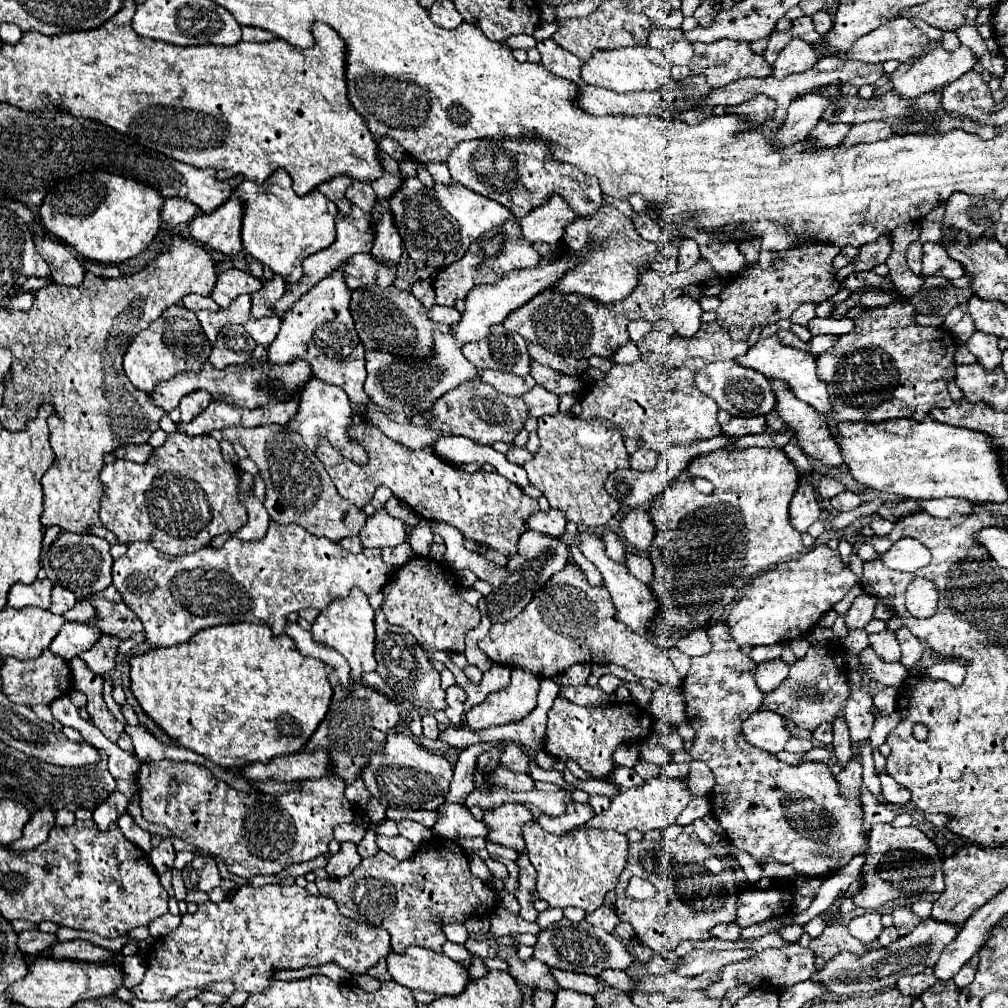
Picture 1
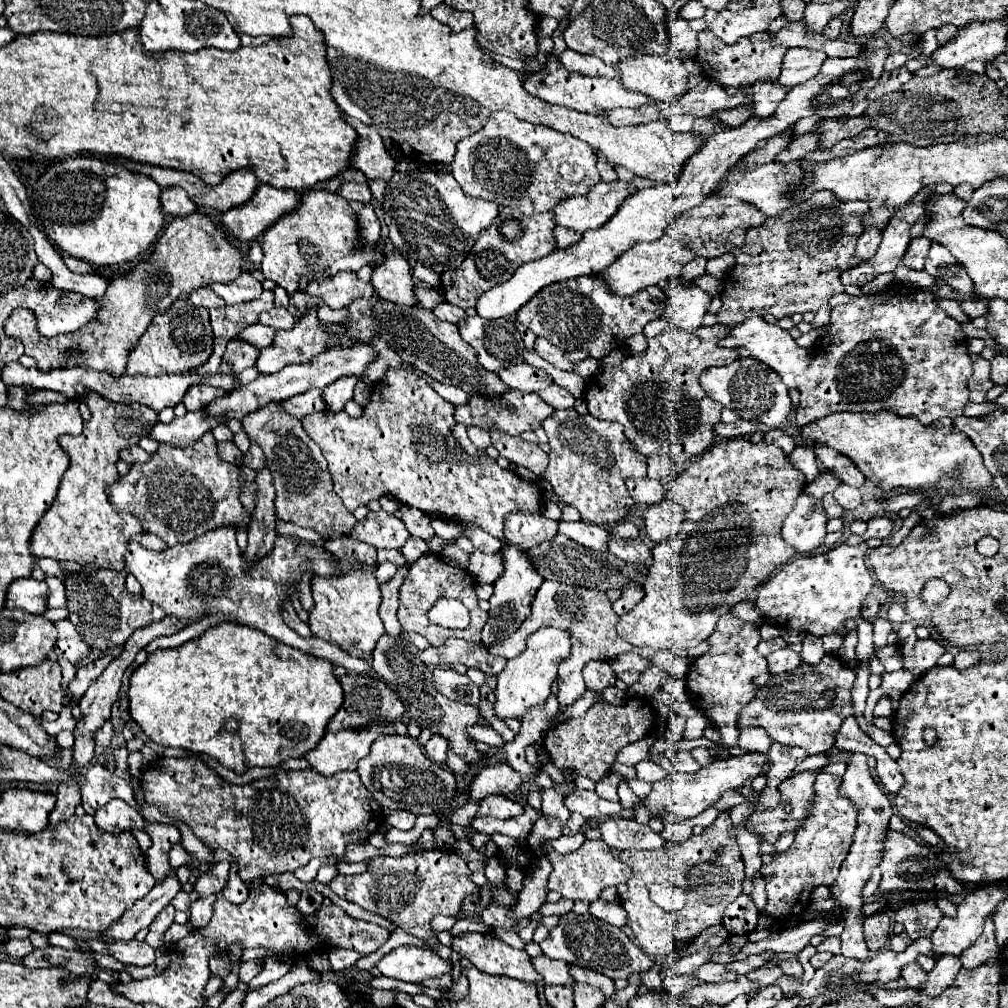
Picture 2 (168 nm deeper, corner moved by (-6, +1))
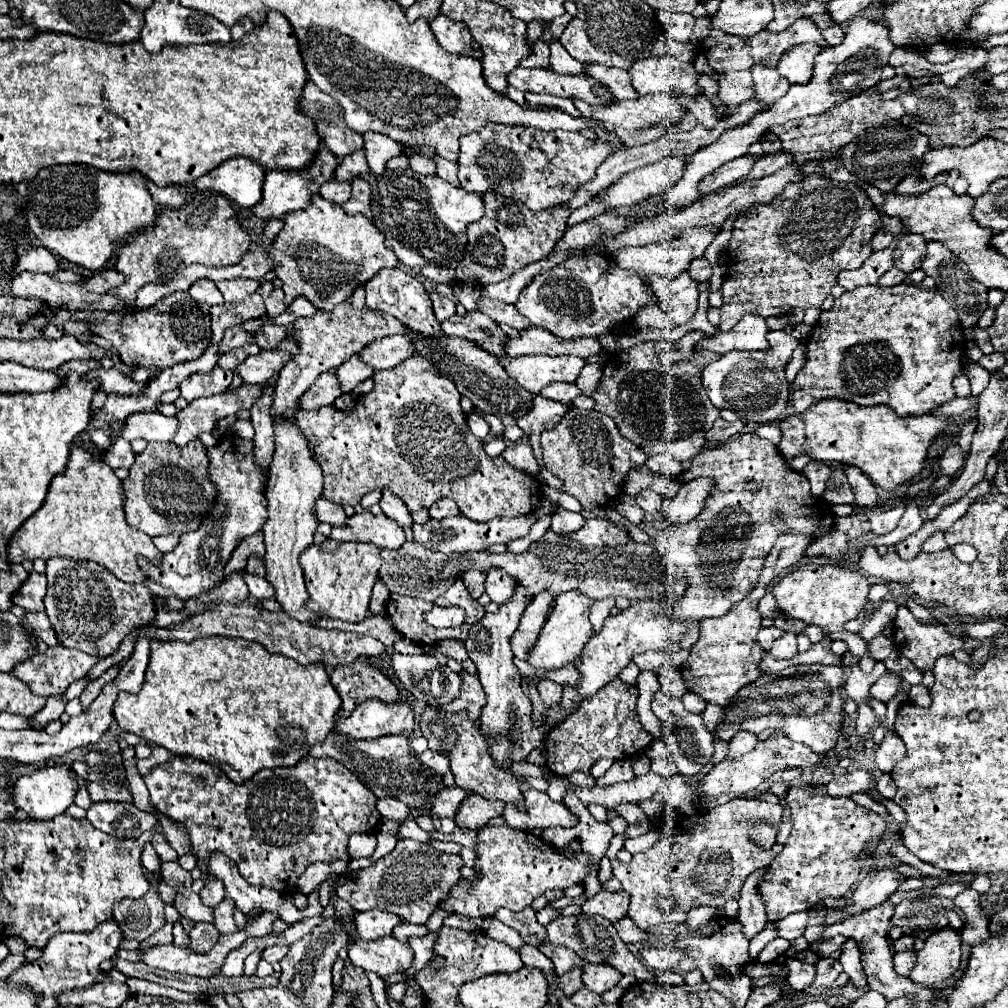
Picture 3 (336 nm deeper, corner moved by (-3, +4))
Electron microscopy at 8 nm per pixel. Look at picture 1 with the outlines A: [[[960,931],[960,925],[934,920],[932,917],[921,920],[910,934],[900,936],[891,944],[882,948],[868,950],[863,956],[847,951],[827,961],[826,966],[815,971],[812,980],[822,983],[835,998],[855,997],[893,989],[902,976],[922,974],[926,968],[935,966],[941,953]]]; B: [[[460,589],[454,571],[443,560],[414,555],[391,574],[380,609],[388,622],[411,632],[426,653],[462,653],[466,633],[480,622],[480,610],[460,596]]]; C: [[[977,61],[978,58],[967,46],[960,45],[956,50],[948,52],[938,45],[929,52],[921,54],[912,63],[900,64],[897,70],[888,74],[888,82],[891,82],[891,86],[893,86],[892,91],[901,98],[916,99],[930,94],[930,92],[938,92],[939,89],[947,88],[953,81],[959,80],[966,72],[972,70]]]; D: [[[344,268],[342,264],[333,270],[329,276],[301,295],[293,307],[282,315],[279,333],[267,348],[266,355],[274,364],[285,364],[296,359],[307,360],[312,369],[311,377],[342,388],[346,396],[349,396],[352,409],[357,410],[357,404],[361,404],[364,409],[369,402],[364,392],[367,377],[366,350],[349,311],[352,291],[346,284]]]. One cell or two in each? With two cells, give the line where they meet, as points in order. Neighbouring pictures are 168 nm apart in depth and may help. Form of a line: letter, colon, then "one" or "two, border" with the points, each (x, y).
A: one
B: one
C: one
D: one

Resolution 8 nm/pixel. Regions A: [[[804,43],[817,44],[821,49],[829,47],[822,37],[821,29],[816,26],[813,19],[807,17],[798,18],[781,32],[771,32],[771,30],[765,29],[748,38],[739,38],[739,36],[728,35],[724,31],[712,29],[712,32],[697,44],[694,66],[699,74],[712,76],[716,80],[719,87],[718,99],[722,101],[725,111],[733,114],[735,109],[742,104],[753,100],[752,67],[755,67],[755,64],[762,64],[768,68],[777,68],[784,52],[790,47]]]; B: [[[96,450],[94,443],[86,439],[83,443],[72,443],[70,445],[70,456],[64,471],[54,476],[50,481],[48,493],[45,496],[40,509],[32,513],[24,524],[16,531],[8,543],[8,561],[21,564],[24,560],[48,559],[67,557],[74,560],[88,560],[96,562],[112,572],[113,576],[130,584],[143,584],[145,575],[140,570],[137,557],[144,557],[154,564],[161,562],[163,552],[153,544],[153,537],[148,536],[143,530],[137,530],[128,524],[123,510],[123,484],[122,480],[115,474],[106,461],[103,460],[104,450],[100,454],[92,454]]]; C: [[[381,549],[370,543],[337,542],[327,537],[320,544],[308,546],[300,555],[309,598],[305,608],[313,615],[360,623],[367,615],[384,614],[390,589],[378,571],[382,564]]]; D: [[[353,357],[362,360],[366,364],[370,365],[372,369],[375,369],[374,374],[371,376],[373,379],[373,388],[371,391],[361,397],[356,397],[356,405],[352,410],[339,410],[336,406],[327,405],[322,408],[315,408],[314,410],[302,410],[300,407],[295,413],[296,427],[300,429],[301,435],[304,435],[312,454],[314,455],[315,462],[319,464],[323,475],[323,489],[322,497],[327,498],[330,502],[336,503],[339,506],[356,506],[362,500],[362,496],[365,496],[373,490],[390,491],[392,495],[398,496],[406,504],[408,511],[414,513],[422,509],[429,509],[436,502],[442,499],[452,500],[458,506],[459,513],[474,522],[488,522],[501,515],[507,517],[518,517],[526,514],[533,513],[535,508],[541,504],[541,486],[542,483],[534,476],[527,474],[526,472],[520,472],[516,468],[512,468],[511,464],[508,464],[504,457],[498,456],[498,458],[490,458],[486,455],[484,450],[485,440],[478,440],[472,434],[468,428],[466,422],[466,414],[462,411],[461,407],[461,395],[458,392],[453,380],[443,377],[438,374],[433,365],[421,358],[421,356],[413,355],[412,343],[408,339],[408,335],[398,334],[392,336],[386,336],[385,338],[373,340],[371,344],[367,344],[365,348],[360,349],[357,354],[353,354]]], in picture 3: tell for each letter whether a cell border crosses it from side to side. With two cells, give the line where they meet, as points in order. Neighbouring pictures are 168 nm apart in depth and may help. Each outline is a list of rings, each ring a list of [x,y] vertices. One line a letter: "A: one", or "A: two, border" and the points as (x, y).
A: one
B: one
C: two, border (378, 576), (372, 586), (368, 605), (369, 614)
D: two, border (412, 355), (406, 357), (393, 367), (375, 370)

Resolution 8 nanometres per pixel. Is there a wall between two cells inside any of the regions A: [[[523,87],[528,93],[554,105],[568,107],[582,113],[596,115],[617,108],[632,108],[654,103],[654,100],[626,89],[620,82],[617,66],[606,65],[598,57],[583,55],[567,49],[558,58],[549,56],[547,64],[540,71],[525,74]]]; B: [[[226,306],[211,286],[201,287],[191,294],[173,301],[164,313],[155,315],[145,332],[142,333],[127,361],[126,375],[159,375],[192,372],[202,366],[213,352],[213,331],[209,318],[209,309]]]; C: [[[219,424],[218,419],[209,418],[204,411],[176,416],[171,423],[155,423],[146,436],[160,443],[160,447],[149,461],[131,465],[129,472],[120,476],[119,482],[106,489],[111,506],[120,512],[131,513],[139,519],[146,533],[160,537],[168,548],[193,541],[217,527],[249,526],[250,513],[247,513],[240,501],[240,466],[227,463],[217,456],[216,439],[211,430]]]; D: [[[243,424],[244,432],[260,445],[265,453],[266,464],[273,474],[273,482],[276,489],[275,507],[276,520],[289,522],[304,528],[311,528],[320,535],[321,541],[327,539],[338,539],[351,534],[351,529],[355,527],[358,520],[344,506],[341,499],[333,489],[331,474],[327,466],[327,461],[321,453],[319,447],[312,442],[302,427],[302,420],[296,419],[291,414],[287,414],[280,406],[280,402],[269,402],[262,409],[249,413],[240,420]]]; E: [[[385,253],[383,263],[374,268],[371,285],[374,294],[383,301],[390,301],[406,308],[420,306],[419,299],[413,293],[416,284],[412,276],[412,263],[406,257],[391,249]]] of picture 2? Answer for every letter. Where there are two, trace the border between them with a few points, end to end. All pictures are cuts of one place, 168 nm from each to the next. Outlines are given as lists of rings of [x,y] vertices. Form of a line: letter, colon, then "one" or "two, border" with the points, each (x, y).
A: two, border (558, 58), (557, 60), (565, 68), (580, 74), (619, 78)
B: two, border (186, 295), (196, 306), (208, 309)
C: two, border (210, 432), (207, 431), (189, 446), (173, 446), (165, 442), (160, 444)
D: one
E: one

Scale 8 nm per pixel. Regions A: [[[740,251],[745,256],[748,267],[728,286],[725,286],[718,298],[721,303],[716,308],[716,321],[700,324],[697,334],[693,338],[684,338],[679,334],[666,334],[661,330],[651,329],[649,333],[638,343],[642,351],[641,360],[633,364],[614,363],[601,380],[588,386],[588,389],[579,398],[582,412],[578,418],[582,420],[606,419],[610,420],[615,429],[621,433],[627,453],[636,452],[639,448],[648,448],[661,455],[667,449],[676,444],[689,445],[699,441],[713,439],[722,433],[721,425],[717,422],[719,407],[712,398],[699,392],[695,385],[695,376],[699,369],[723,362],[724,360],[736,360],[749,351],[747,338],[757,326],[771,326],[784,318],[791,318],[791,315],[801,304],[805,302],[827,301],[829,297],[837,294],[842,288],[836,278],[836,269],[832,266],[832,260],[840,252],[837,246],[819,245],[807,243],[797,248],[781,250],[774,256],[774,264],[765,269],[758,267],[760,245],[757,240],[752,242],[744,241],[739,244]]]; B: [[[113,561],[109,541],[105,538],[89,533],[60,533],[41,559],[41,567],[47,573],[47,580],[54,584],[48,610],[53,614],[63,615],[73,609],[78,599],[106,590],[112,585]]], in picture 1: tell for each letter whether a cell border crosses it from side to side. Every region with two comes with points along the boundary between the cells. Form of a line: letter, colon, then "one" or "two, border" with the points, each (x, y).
A: two, border (715, 321), (733, 339), (745, 341)
B: two, border (54, 585), (59, 584), (62, 587), (66, 587), (77, 599)

